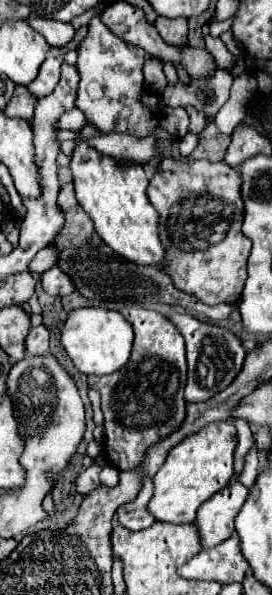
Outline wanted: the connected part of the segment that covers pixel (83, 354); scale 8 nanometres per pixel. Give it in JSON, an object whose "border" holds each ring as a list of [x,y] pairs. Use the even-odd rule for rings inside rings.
{"border":[[[80,307],[68,313],[68,319],[60,327],[60,343],[76,369],[84,375],[110,375],[120,369],[132,351],[134,331],[132,325],[120,317],[118,311],[102,307]]]}

